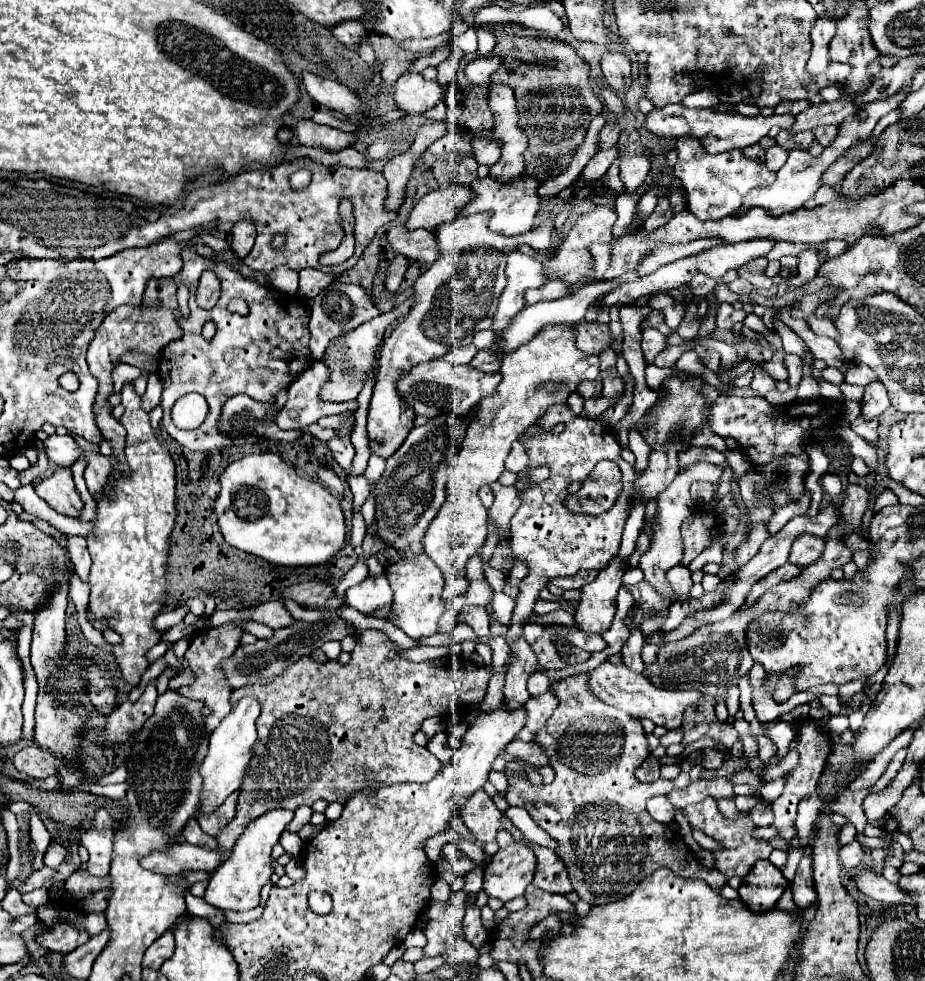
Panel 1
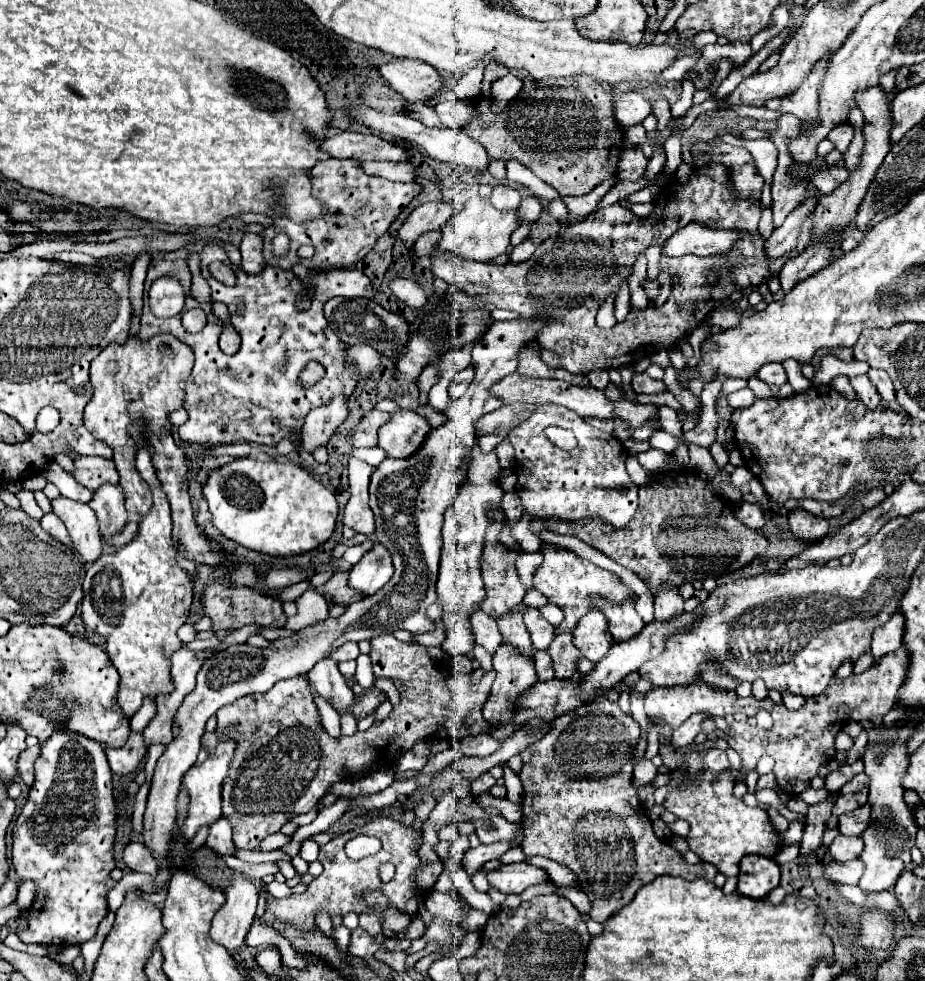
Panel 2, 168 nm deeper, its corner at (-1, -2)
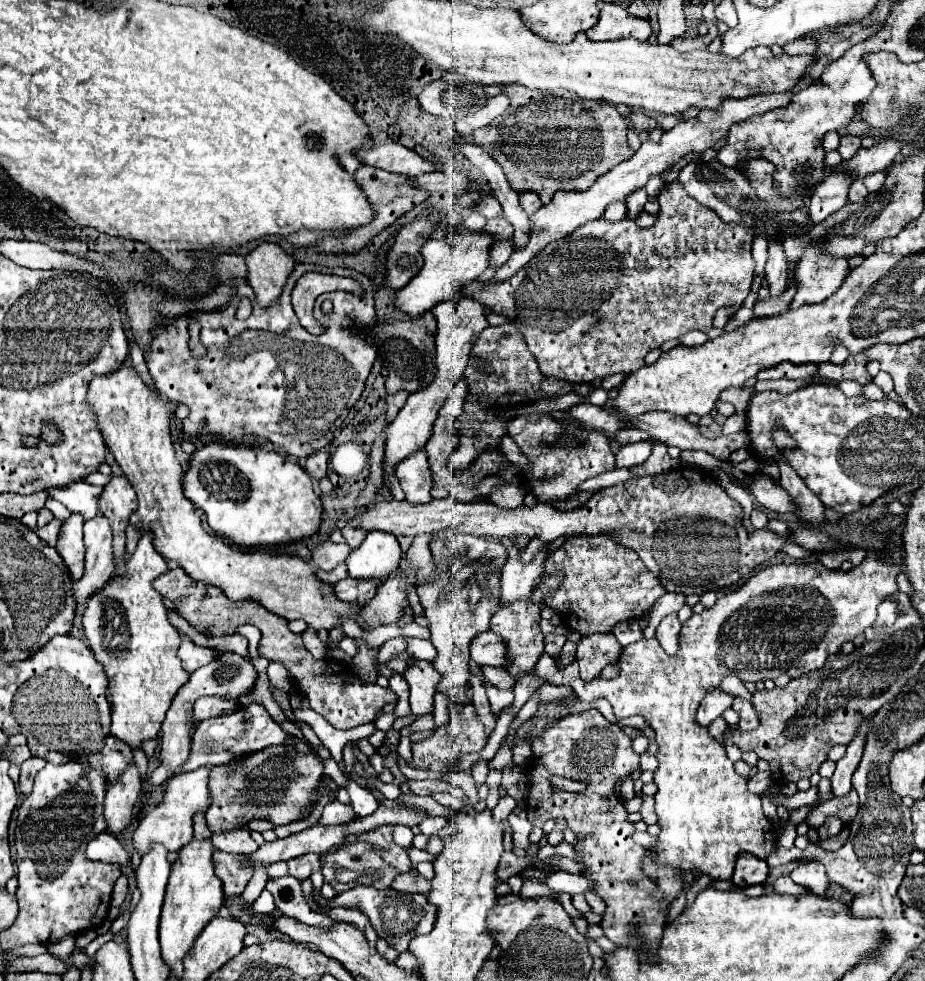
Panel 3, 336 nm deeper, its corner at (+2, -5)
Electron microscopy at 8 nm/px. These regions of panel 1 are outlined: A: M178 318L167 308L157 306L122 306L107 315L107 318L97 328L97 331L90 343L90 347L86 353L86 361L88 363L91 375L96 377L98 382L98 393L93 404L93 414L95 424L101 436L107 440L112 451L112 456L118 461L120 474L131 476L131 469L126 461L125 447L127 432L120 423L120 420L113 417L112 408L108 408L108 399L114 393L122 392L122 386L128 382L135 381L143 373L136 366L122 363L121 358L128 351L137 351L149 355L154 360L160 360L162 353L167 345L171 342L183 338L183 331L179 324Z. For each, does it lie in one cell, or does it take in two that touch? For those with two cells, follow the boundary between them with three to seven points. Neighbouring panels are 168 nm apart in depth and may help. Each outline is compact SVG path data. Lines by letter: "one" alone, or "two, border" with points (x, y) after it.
A: two, border (122, 363), (111, 373), (114, 392)

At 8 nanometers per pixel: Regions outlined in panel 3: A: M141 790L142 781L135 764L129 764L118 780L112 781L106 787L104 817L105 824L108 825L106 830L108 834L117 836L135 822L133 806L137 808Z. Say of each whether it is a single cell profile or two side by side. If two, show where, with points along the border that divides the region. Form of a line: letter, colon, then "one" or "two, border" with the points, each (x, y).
A: one

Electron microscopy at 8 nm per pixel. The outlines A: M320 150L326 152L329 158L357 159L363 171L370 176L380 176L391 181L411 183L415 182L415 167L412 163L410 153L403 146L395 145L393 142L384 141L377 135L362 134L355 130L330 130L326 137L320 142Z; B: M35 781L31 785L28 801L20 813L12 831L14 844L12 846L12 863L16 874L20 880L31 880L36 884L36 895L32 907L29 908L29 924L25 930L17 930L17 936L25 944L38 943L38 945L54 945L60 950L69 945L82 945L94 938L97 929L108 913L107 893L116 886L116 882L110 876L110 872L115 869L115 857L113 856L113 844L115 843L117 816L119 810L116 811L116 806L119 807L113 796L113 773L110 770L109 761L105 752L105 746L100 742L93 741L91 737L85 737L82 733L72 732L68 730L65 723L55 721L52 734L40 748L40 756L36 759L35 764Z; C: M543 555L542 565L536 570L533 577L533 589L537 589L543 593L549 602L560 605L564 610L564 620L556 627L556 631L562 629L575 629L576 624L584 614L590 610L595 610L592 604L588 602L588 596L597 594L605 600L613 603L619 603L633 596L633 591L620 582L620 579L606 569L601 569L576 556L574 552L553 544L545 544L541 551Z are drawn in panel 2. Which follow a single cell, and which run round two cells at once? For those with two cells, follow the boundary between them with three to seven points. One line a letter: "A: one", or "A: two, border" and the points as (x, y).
A: two, border (361, 161), (364, 159), (410, 161)
B: one
C: one

